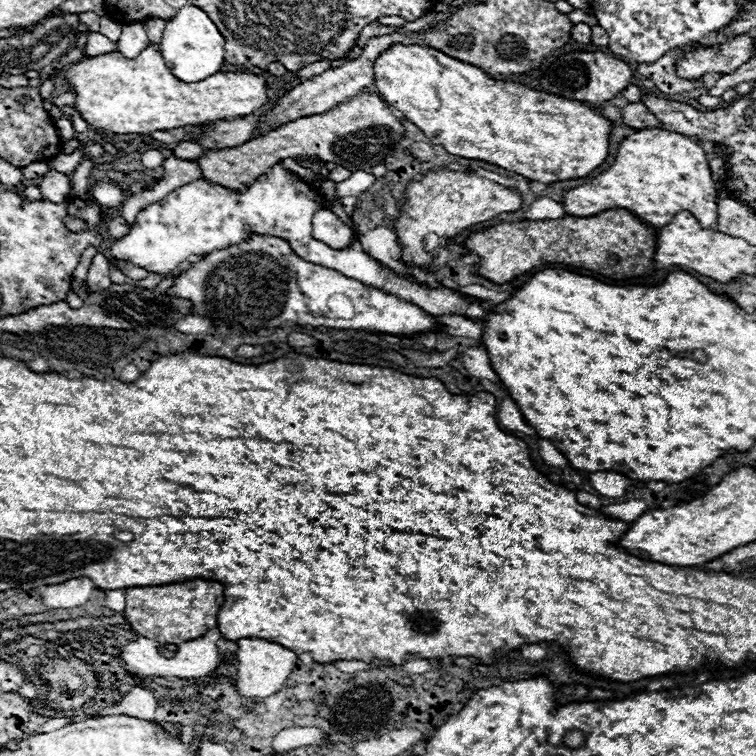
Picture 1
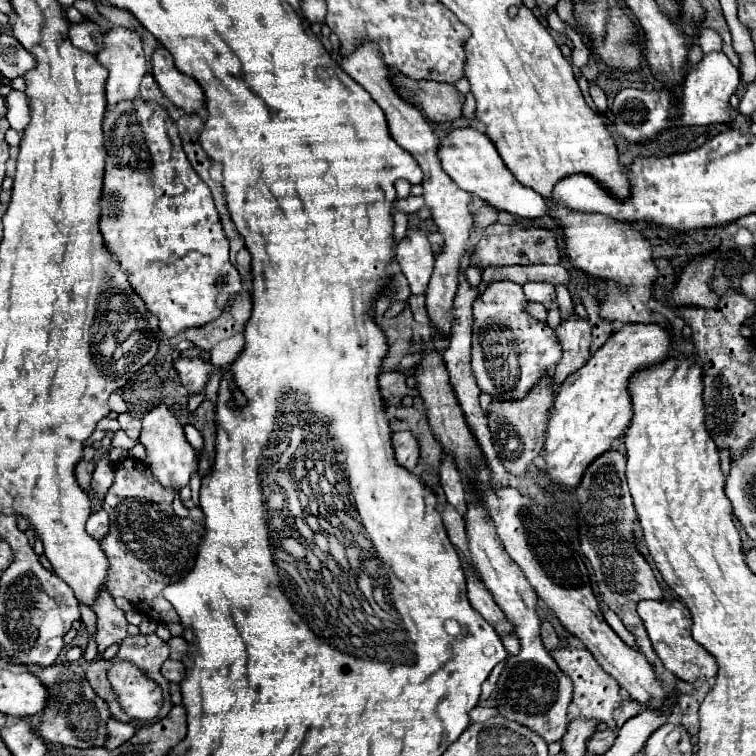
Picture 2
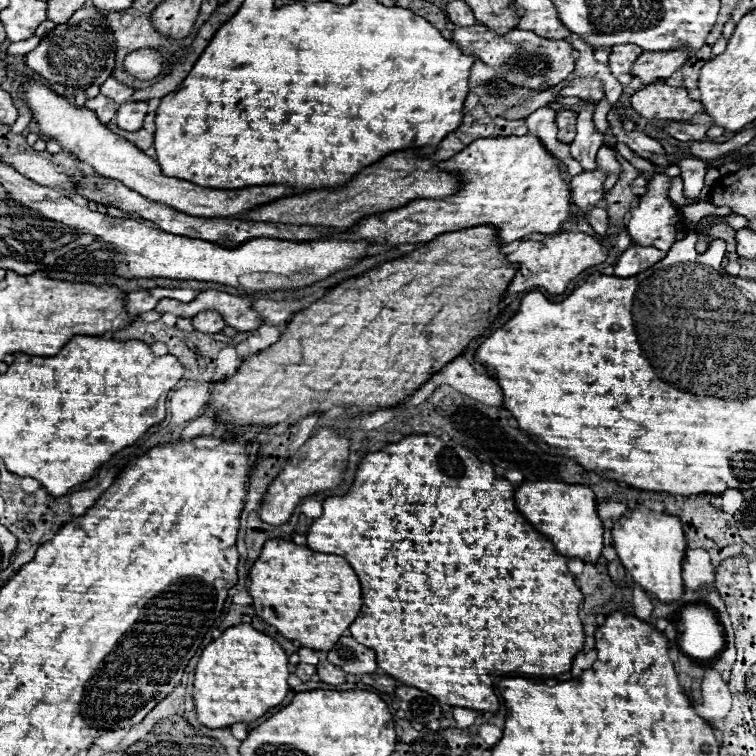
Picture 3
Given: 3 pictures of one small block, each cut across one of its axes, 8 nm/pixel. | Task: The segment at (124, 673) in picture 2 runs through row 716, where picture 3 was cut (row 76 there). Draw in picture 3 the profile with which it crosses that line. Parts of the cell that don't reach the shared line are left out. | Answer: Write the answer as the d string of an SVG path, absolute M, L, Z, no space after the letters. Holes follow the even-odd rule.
M150 48L132 52L124 60L124 68L136 80L152 80L162 72L162 52Z

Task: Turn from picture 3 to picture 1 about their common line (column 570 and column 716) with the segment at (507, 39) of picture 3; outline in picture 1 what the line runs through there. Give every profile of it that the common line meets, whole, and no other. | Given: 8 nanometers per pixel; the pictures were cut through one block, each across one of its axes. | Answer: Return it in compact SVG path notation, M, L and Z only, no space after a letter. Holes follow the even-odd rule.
M744 34L720 46L698 48L694 52L688 52L688 56L680 60L678 72L684 78L702 78L706 72L718 72L718 74L734 72L740 64L744 64L754 56L752 46L754 38Z

